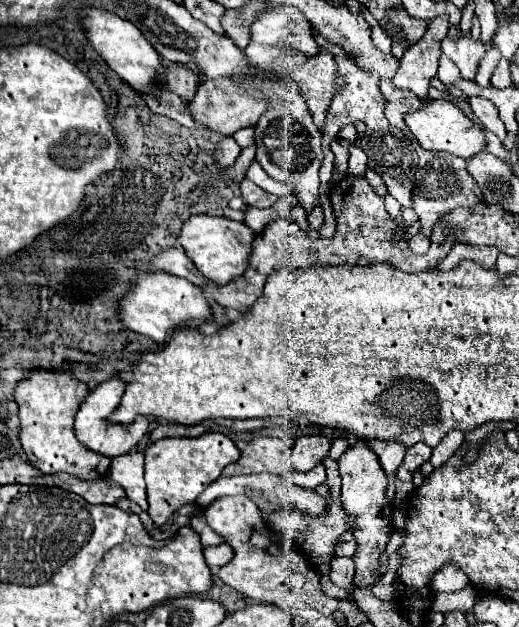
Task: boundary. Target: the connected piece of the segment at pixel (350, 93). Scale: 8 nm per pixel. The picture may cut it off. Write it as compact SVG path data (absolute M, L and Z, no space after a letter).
M315 32L315 40L317 40L319 46L325 46L327 50L331 50L335 54L335 60L337 60L337 66L339 66L337 70L347 82L343 88L339 88L337 96L333 96L333 102L331 102L329 112L327 112L325 130L323 130L323 142L325 144L331 142L337 136L337 132L341 130L341 126L361 120L367 126L367 134L361 140L361 150L367 154L369 170L377 172L383 178L383 182L387 186L387 192L395 200L399 200L405 208L413 208L413 180L415 180L415 170L417 170L417 152L415 152L413 144L401 134L401 130L391 128L389 120L385 118L385 114L383 114L385 98L383 98L381 90L379 90L379 78L375 74L363 72L355 64L355 60L345 54L345 50L341 46L329 44L317 32Z

